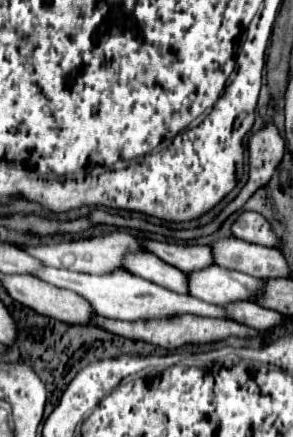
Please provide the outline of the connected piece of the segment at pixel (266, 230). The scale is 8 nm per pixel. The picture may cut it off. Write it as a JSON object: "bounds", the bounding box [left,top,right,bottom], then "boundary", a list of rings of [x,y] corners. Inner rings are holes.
{"bounds":[232,212,276,246],"boundary":[[[242,212],[236,222],[232,224],[232,234],[240,240],[262,244],[262,246],[276,246],[276,236],[272,234],[266,218],[256,212]]]}

